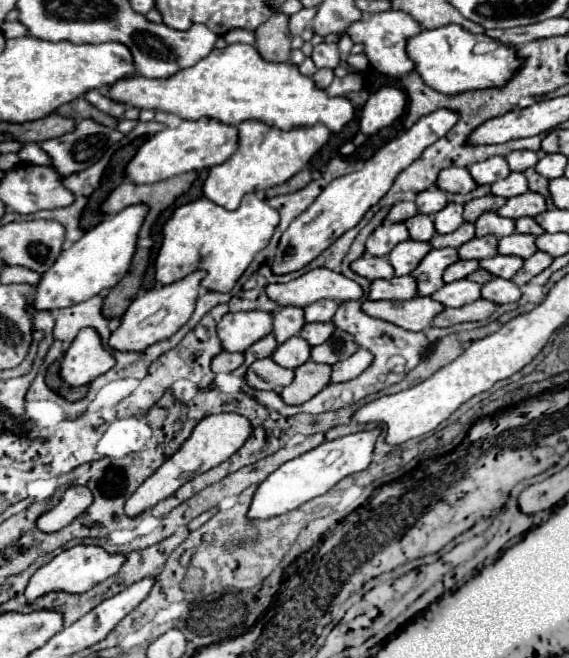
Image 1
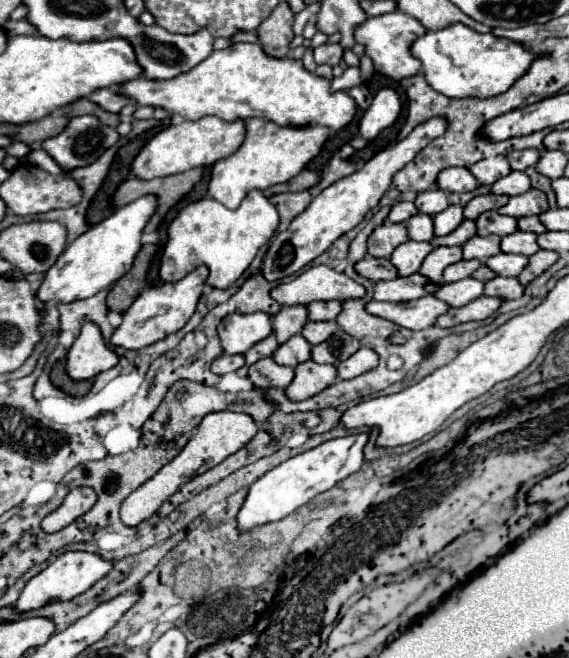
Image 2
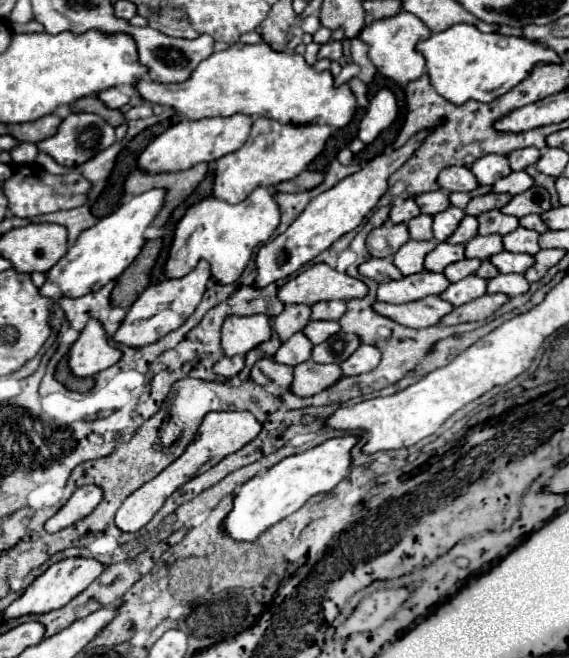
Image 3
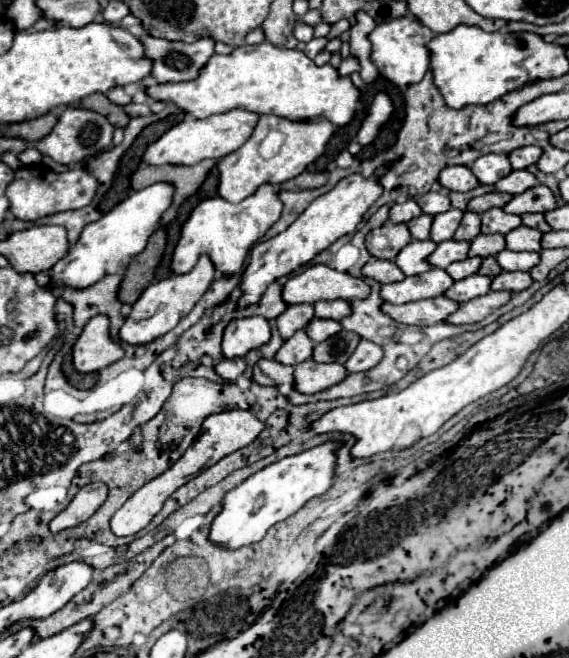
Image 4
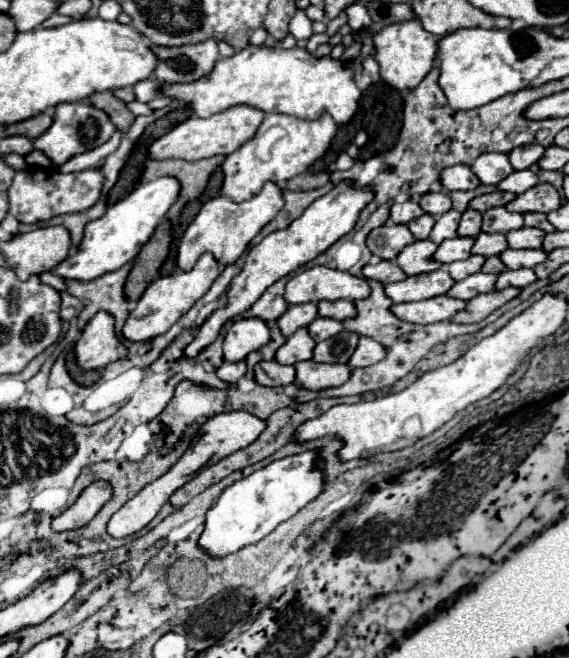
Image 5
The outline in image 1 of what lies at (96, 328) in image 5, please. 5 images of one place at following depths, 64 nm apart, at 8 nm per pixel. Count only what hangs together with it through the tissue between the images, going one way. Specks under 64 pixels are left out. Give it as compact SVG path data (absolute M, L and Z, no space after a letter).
M94 328L78 332L70 348L60 362L60 378L68 386L84 386L94 378L106 374L116 364L114 356L100 344L100 336Z

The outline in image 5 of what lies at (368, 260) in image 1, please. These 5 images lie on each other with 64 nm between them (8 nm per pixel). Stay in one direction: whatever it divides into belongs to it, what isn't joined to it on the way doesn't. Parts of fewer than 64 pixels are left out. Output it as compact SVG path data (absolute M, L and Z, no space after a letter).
M380 260L378 264L366 264L362 268L362 274L366 278L372 278L372 280L378 280L382 284L390 284L390 282L400 282L406 278L406 274L398 268L396 262L392 260Z

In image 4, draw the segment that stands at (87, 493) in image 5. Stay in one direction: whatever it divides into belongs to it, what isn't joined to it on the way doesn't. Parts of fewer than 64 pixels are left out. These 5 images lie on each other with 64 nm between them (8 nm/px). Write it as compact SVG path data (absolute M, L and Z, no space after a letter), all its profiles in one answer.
M94 482L94 484L80 488L80 492L72 498L72 502L58 516L52 518L48 526L50 532L56 534L60 530L86 522L102 506L106 496L108 496L108 488L102 482Z

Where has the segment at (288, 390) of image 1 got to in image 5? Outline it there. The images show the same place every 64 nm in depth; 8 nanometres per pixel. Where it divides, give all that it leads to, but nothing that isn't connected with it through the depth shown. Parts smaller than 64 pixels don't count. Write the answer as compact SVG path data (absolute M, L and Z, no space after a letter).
M314 360L296 362L296 382L306 390L324 390L332 386L342 386L350 378L350 368L346 364L318 364Z

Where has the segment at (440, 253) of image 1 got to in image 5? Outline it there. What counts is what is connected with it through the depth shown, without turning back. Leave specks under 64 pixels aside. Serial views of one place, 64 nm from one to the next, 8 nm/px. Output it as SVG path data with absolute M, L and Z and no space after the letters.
M450 238L450 240L444 240L438 246L434 260L440 262L440 264L450 264L450 262L456 262L456 260L466 260L472 254L470 252L472 246L474 246L472 238Z

